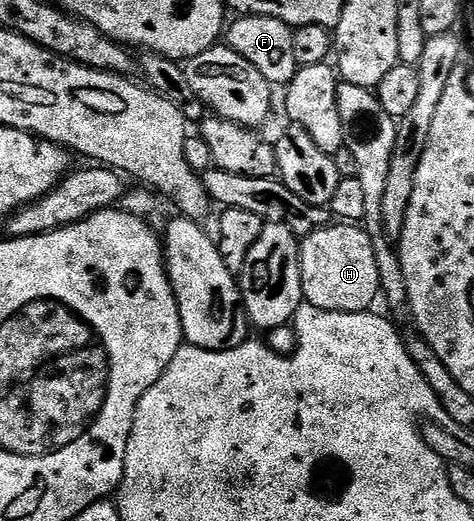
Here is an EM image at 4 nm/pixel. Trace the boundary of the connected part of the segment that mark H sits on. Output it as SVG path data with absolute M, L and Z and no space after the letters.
M330 223L301 242L301 282L308 304L332 313L363 313L382 292L372 241L357 223Z

